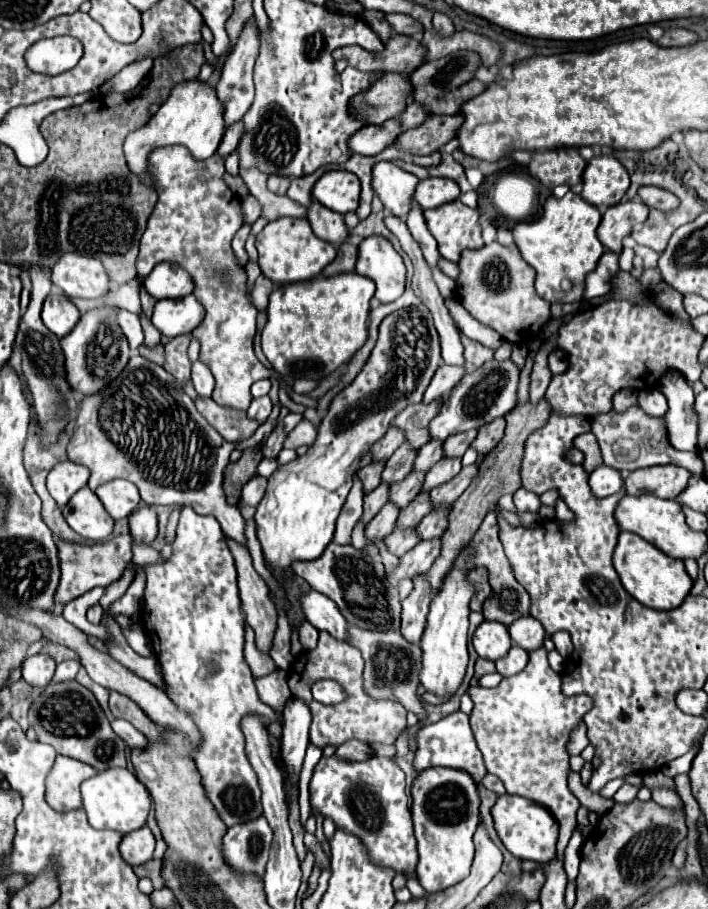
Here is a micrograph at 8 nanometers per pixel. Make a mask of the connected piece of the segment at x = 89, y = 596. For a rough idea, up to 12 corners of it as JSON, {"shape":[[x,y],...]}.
{"shape":[[102,587],[84,593],[64,607],[64,619],[86,635],[108,641],[110,633],[102,625],[92,625],[86,611],[104,595]]}

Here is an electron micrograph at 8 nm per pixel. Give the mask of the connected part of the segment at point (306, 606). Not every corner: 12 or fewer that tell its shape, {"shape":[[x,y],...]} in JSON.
{"shape":[[326,595],[302,597],[306,619],[318,631],[348,641],[348,621]]}

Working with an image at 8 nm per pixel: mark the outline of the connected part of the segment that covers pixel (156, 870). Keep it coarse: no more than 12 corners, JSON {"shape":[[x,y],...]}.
{"shape":[[152,859],[144,865],[136,865],[138,877],[150,877],[154,889],[164,887],[160,877],[162,861]]}

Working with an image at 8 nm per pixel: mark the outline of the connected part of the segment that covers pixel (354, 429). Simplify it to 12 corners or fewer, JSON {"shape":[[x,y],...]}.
{"shape":[[424,305],[390,313],[256,537],[282,587],[334,525],[360,457],[440,365]]}

